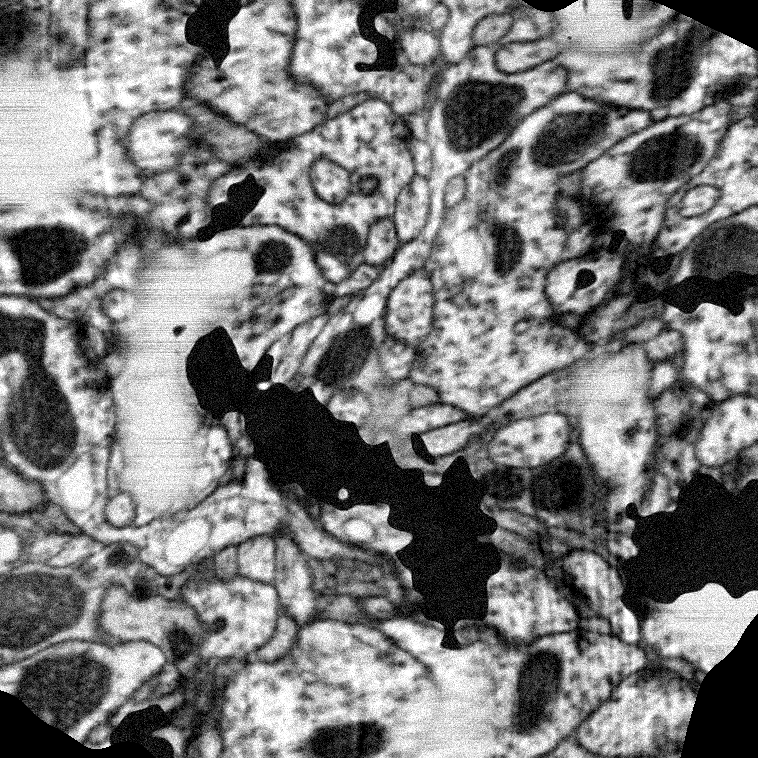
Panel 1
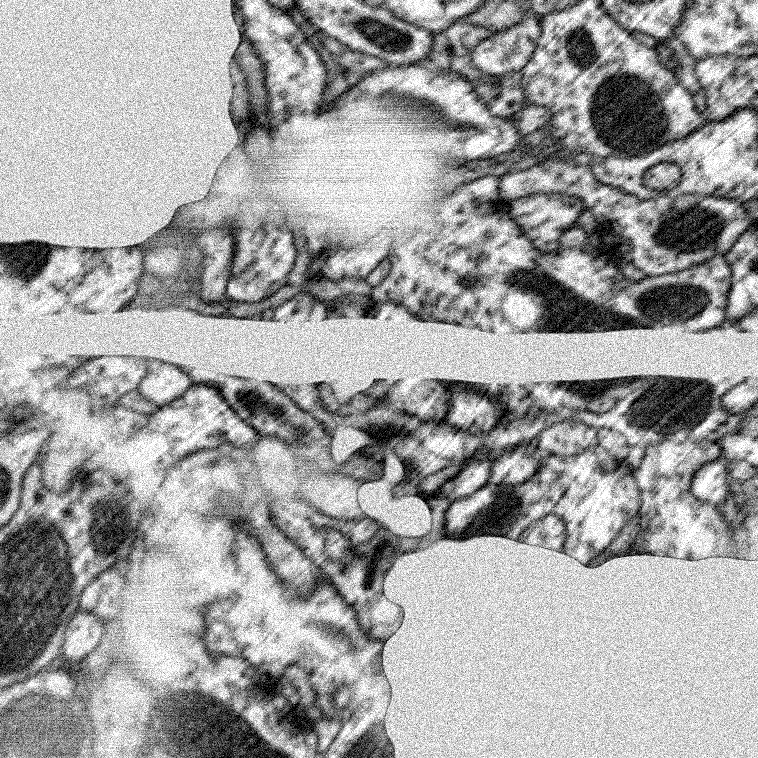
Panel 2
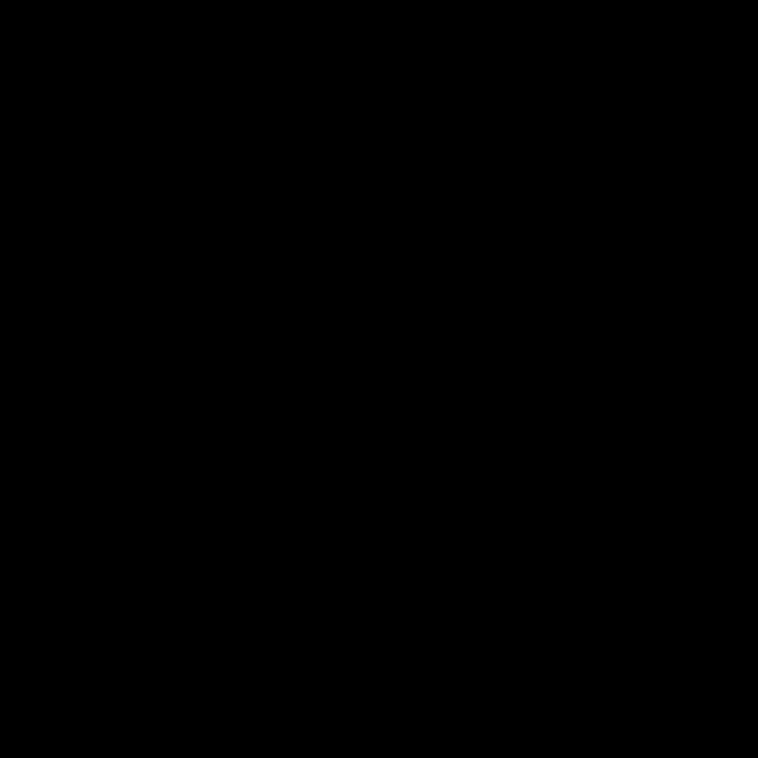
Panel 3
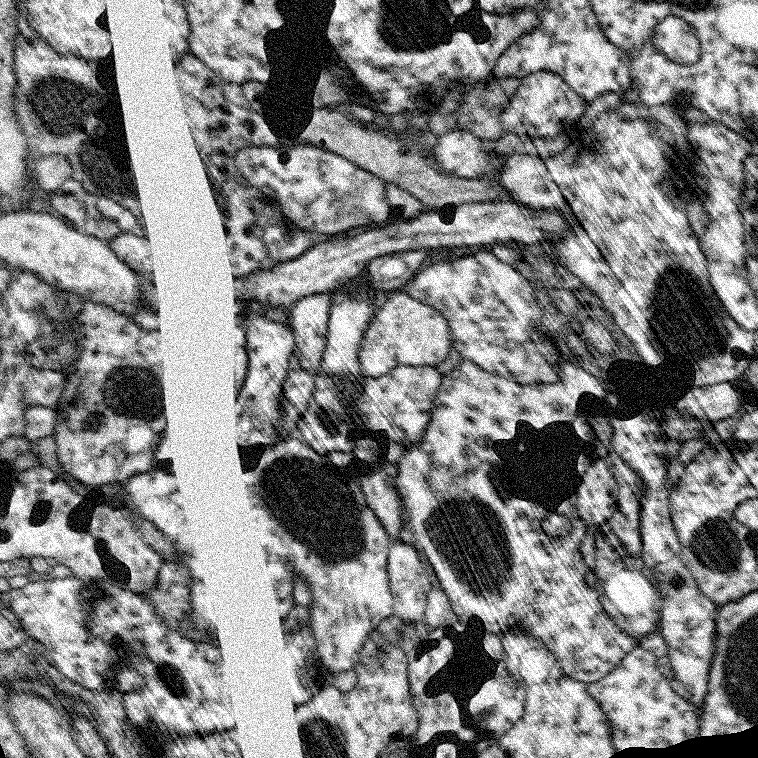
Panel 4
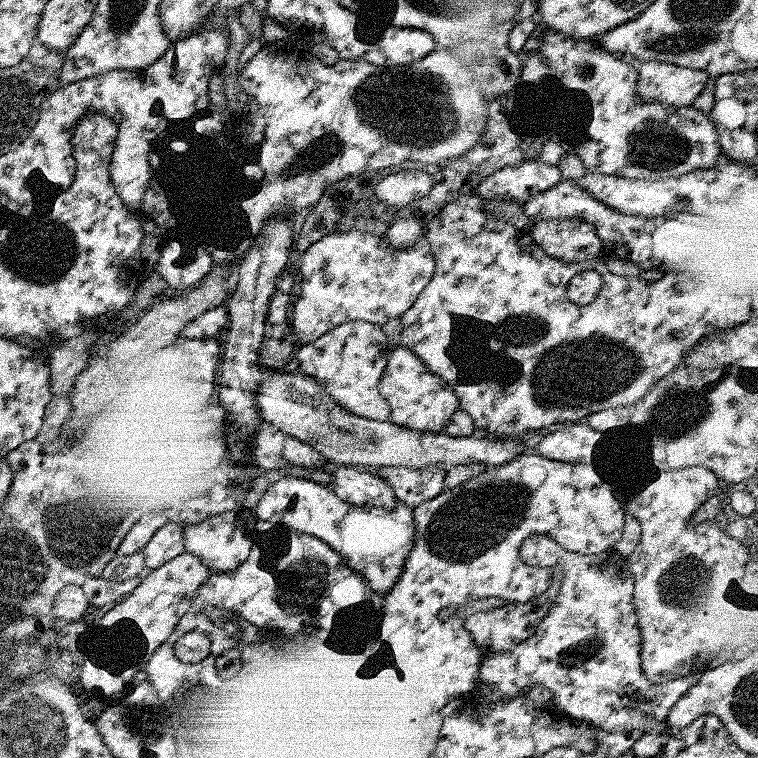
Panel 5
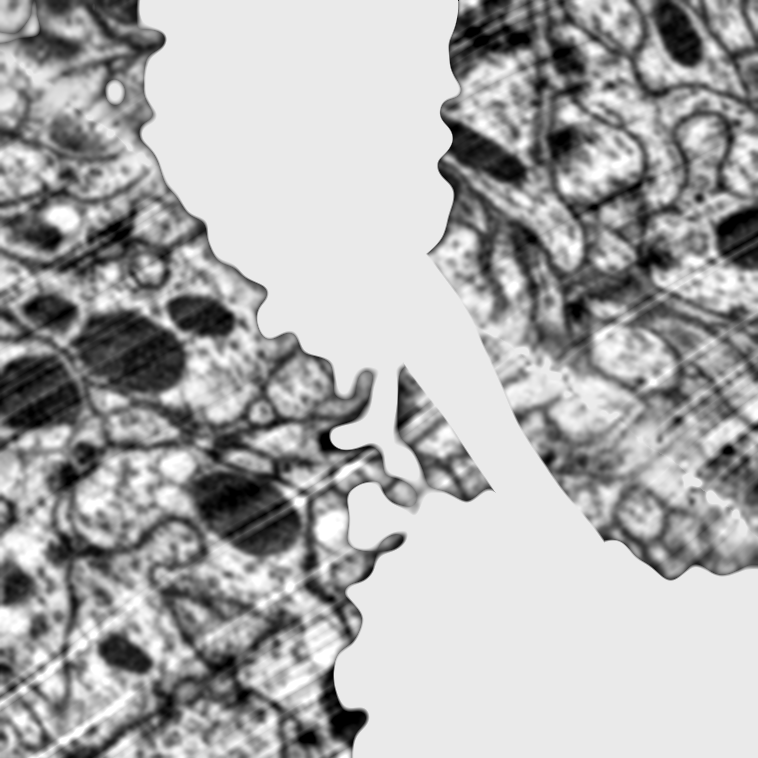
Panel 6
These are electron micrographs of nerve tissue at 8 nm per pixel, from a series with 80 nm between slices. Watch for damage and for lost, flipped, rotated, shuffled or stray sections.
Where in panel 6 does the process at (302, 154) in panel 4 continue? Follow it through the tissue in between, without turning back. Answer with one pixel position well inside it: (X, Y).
(633, 354)

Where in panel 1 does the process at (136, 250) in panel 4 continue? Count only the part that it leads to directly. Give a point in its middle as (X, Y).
(121, 508)

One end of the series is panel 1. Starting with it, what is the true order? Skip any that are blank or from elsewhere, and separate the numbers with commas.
1, 2, 6, 5, 4

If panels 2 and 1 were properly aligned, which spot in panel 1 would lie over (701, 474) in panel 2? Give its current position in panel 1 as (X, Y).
(418, 49)

